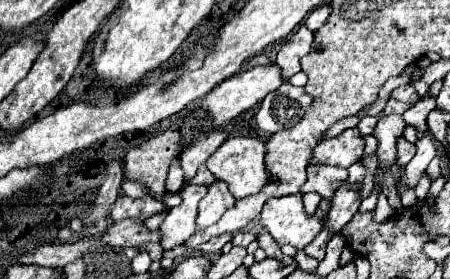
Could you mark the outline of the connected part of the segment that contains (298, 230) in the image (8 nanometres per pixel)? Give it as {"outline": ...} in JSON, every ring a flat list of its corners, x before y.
{"outline":[[286,195,274,197,264,203,260,213,260,223,270,231,278,245,292,245,296,249,304,249,320,231,322,223,320,217,326,215,330,209,330,201,320,203,320,211,314,217,304,213,302,195]]}

